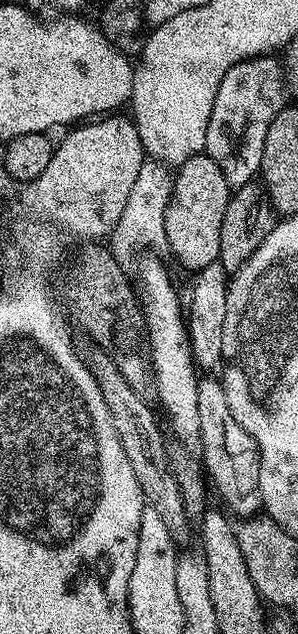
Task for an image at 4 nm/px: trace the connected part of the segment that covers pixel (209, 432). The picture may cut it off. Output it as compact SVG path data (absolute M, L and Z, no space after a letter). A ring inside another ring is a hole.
M203 375L197 387L197 446L203 452L202 470L213 486L213 491L224 501L222 504L236 518L254 517L263 509L263 496L259 482L259 452L257 443L241 423L237 423L222 380L215 375ZM215 484L215 489L214 485ZM231 509L232 510L231 510ZM235 513L236 514L235 514Z

